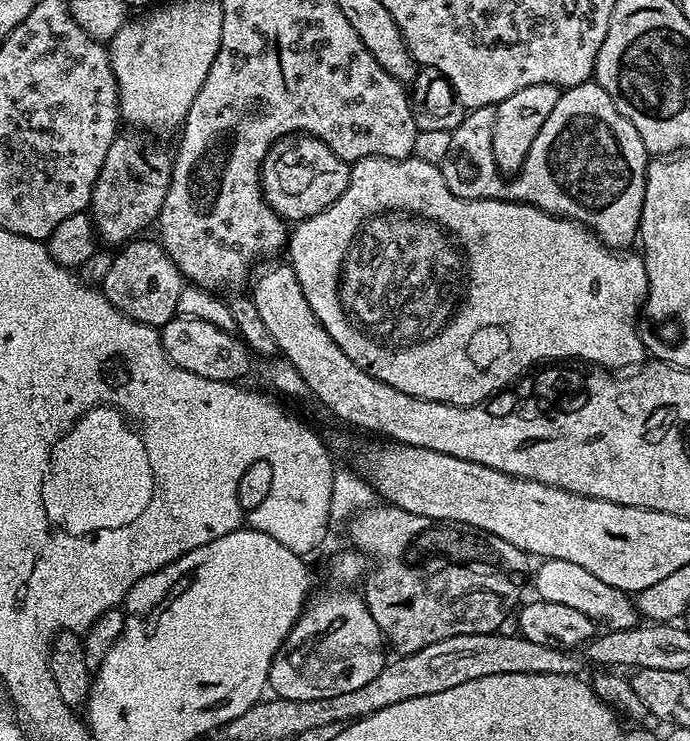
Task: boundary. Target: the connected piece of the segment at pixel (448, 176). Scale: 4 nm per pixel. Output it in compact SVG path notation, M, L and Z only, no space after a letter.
M589 82L561 91L557 105L542 123L520 171L511 178L503 175L495 162L491 136L492 130L487 123L465 122L453 130L448 156L440 164L440 173L446 186L450 186L450 194L467 200L517 200L519 204L541 208L552 216L564 216L583 224L603 244L617 250L631 249L632 243L637 243L650 153L638 130L618 114L618 106L614 106L610 94L606 94L600 84Z

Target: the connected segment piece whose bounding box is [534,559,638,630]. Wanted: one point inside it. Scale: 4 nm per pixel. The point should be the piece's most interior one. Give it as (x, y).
(556, 581)

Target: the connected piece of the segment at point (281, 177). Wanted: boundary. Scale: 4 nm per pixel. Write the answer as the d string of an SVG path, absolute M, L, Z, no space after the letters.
M289 134L268 151L260 174L264 198L288 222L299 222L326 210L346 190L352 169L326 142L307 134Z

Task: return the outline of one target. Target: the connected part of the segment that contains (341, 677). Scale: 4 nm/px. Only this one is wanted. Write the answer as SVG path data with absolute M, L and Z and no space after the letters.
M324 592L313 599L300 613L298 622L290 630L283 646L272 660L268 671L268 688L282 700L313 700L314 698L334 698L334 694L346 694L358 690L382 674L386 663L386 641L374 614L366 606L363 595L356 592Z

